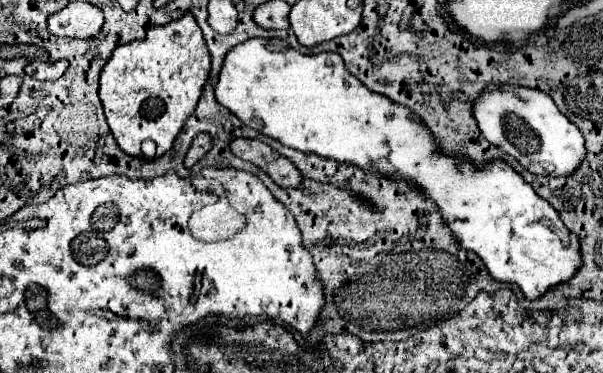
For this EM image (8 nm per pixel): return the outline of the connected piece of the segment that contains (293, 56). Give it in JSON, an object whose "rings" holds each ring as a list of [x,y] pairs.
{"rings":[[[252,38],[234,46],[226,54],[214,92],[216,100],[234,116],[238,116],[246,126],[278,140],[288,148],[330,158],[340,164],[358,166],[364,172],[370,170],[368,160],[386,158],[394,168],[398,168],[406,182],[410,182],[416,190],[422,192],[424,198],[438,206],[444,224],[448,224],[460,248],[480,256],[494,280],[518,284],[524,296],[530,300],[572,278],[576,268],[580,268],[578,236],[564,226],[558,212],[546,200],[542,200],[512,166],[500,158],[476,164],[470,158],[444,154],[436,136],[420,120],[420,116],[402,104],[388,100],[384,94],[368,92],[368,88],[364,88],[364,84],[346,70],[342,56],[336,52],[322,52],[314,56],[300,54],[294,48],[274,52],[274,40]]]}

